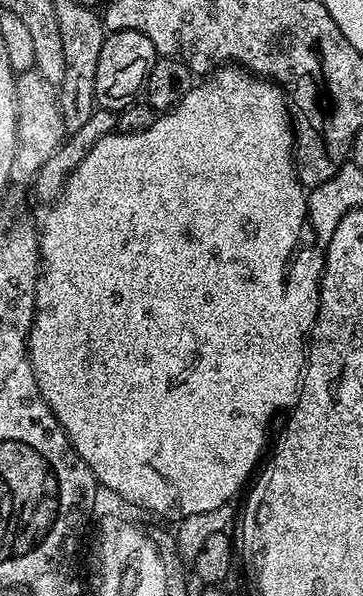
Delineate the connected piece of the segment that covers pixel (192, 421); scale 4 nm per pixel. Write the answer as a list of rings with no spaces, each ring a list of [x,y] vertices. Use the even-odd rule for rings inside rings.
[[[239,66],[217,67],[215,71],[205,75],[201,80],[204,80],[201,84],[200,81],[193,83],[192,89],[174,107],[159,113],[156,121],[146,130],[141,132],[113,131],[108,136],[98,138],[78,166],[69,173],[59,196],[48,209],[53,208],[44,216],[44,225],[41,223],[38,228],[42,267],[36,282],[36,313],[32,318],[32,329],[28,332],[28,361],[32,363],[38,390],[50,406],[54,418],[58,418],[62,430],[68,436],[76,453],[82,458],[82,462],[86,462],[92,473],[96,475],[97,485],[104,487],[105,484],[114,495],[121,496],[126,503],[137,504],[138,507],[153,512],[153,517],[163,518],[168,522],[171,522],[170,520],[179,522],[190,514],[202,514],[202,512],[217,509],[223,504],[233,503],[237,499],[235,496],[240,491],[241,493],[245,491],[246,485],[253,479],[261,463],[260,455],[263,454],[264,443],[268,440],[268,423],[271,422],[272,415],[275,412],[282,411],[283,413],[285,410],[295,408],[296,399],[300,397],[300,386],[304,378],[306,363],[306,339],[316,321],[316,314],[294,314],[289,300],[284,300],[284,291],[280,281],[280,272],[284,269],[284,256],[288,256],[288,248],[292,248],[292,240],[296,240],[296,228],[300,228],[300,216],[308,216],[306,189],[296,173],[294,120],[290,115],[289,101],[279,84]]]

